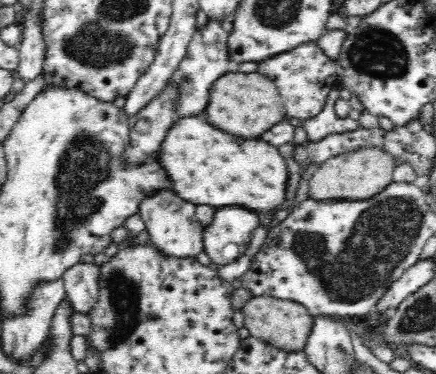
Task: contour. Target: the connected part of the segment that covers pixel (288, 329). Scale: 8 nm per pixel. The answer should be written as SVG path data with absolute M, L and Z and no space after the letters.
M253 296L243 304L242 311L245 316L243 326L249 330L250 335L286 351L302 351L315 324L315 317L303 304L272 296Z

